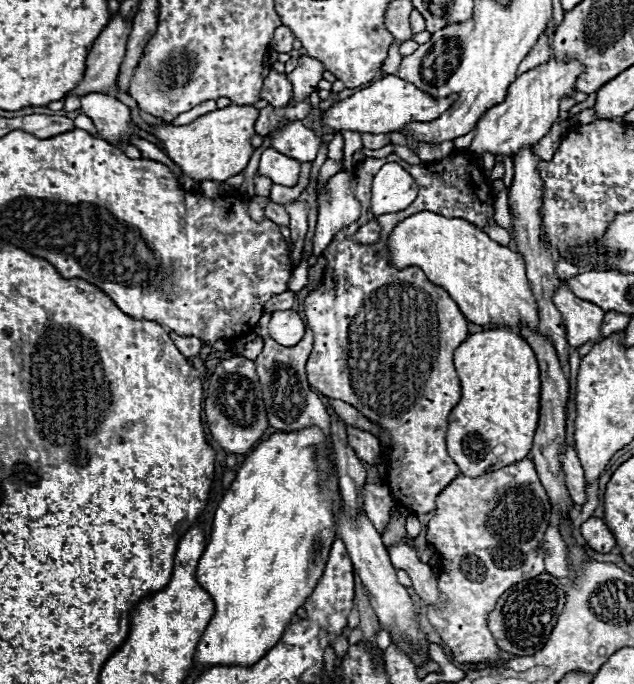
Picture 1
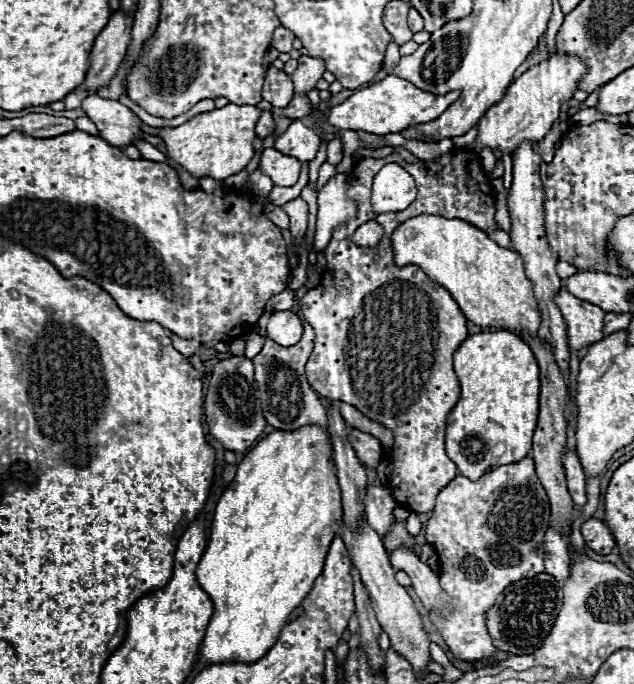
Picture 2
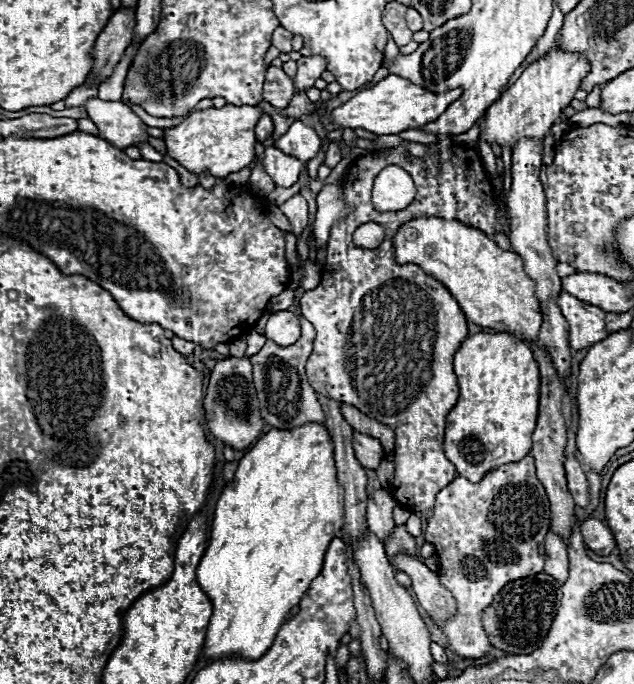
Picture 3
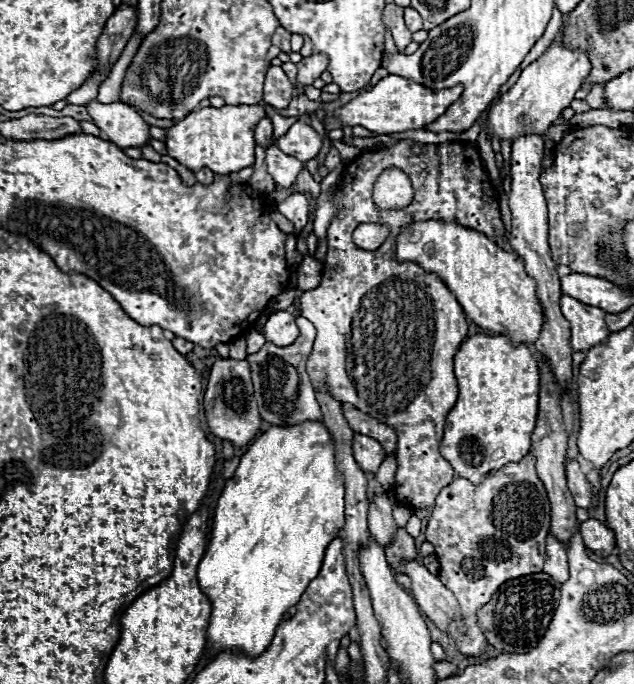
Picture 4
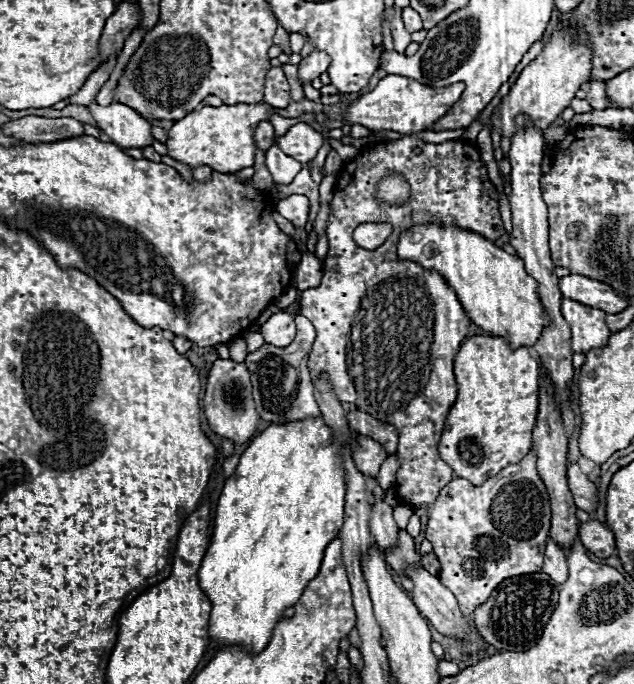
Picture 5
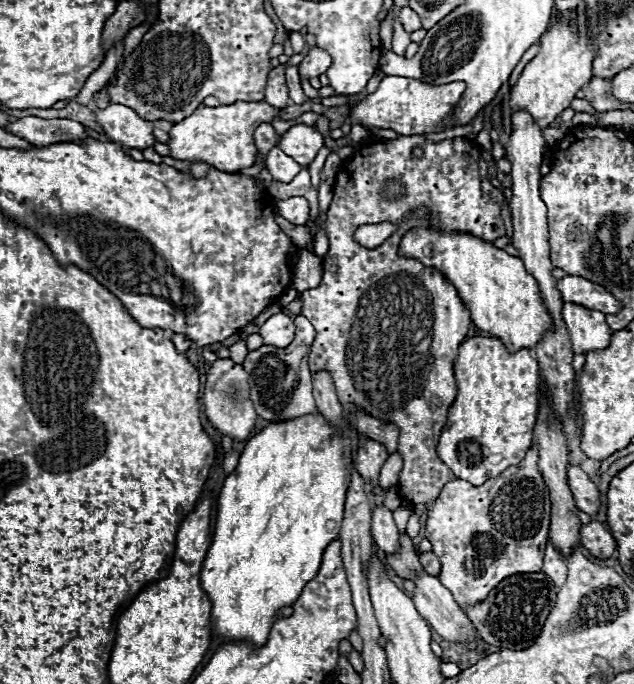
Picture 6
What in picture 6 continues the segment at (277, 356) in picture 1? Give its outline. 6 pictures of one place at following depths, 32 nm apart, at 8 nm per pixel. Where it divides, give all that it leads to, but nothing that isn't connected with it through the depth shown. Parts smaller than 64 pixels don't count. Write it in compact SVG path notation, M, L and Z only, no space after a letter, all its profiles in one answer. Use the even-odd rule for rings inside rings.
M300 314L296 316L296 336L290 346L276 348L276 346L262 346L254 352L248 352L244 360L244 370L248 372L250 384L250 400L258 416L268 422L282 422L296 416L304 416L316 412L316 404L312 398L312 372L308 368L308 348L314 340L312 324Z

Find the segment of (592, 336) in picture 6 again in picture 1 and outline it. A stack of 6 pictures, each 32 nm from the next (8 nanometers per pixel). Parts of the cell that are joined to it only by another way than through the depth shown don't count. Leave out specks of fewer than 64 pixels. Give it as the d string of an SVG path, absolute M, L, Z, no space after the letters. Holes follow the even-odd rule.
M560 286L554 296L554 304L560 310L566 324L566 338L572 348L580 348L586 342L598 342L602 338L600 326L604 310L592 302L576 298L568 286Z

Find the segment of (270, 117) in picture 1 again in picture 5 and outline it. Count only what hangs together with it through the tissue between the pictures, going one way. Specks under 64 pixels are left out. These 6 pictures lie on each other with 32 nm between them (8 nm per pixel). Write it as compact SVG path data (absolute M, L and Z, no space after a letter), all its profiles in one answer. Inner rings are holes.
M260 122L256 132L254 132L254 140L256 140L256 146L262 152L268 152L268 148L272 148L276 144L276 136L274 136L272 124L270 122Z

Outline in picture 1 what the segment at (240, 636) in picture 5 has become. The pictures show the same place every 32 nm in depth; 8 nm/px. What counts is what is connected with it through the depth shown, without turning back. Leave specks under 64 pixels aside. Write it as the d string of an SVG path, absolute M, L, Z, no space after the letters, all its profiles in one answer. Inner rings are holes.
M310 426L310 428L302 428L296 432L274 432L268 440L260 442L248 456L246 460L240 464L238 472L236 472L236 480L230 484L230 488L226 490L226 494L222 496L216 514L214 514L214 524L212 524L212 534L210 534L210 542L198 562L196 568L196 578L200 582L200 586L212 596L216 612L208 624L208 628L204 630L204 636L198 644L196 650L196 664L206 664L206 666L216 666L216 664L242 664L242 666L252 666L256 664L270 648L274 648L278 644L278 640L282 638L284 628L290 624L292 614L302 608L302 604L306 602L306 598L312 594L312 588L316 586L316 580L322 576L324 566L326 566L326 558L332 546L332 540L336 538L336 512L340 510L340 490L338 490L338 478L334 478L332 474L332 464L328 462L326 456L322 456L318 450L326 446L326 436L318 426Z

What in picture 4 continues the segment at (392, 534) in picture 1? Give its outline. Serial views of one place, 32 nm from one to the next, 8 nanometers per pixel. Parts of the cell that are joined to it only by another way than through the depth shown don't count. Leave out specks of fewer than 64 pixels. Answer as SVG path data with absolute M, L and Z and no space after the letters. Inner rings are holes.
M398 528L392 544L388 544L388 548L386 548L386 560L388 560L388 564L396 572L400 572L402 560L410 562L410 560L418 560L418 558L420 556L418 556L418 552L414 548L414 538L404 528Z

